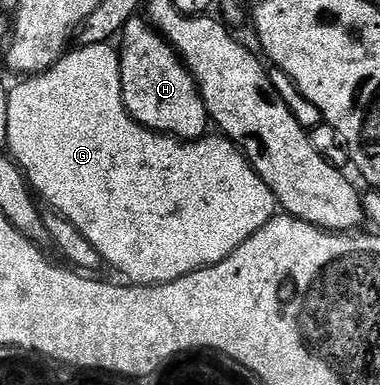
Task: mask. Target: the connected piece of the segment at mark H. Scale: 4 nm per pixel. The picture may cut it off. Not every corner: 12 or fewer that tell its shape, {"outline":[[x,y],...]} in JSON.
{"outline":[[136,16],[122,99],[142,126],[193,140],[206,105],[173,46]]}

